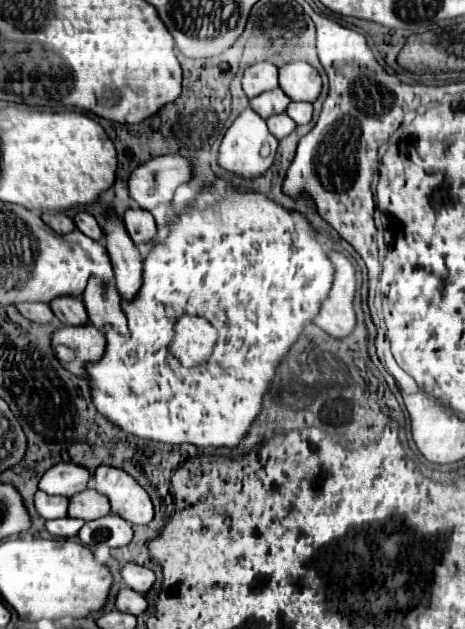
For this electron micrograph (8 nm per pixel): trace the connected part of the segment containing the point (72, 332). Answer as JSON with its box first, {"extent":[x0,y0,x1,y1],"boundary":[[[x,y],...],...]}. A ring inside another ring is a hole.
{"extent":[51,324,105,376],"boundary":[[[93,324],[83,326],[61,326],[51,336],[53,344],[65,344],[75,352],[75,358],[71,362],[61,362],[63,368],[77,376],[85,376],[85,362],[101,358],[105,350],[105,336],[101,330],[97,330]]]}

